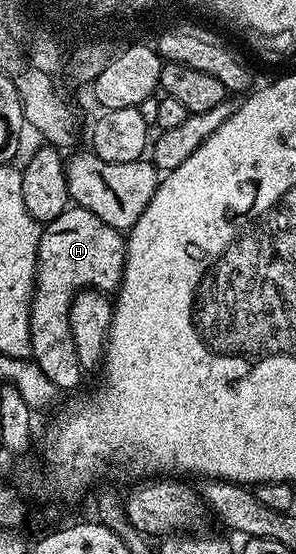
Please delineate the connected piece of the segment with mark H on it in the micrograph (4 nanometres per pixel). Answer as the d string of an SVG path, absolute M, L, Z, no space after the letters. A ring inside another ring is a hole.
M68 207L57 219L42 226L43 234L37 247L37 267L35 268L35 290L31 296L29 315L29 335L31 336L30 360L45 373L45 377L55 385L56 390L75 389L79 380L85 377L85 370L79 366L77 347L73 347L73 331L69 331L69 307L73 299L83 289L100 289L108 295L119 288L125 267L127 242L120 230L109 227L93 211L78 207Z

